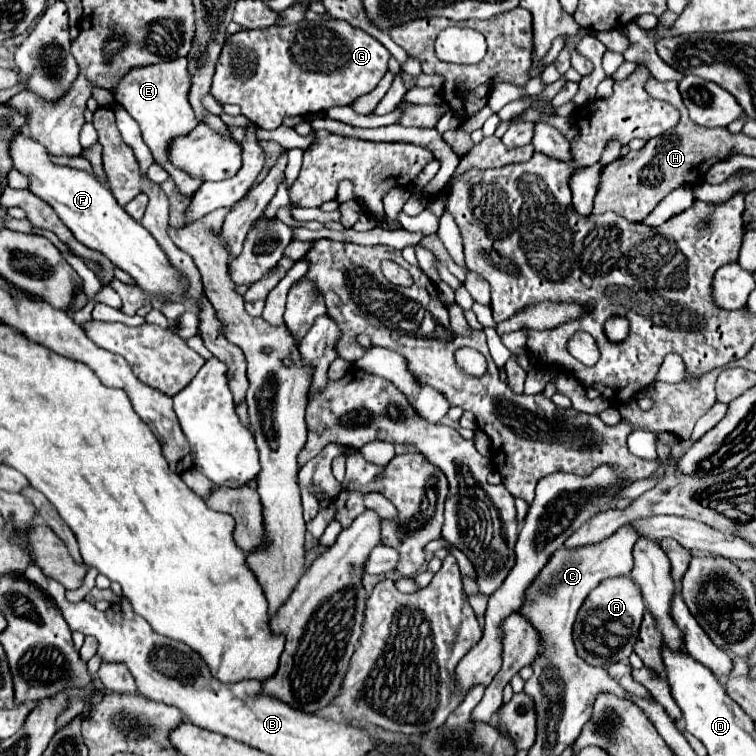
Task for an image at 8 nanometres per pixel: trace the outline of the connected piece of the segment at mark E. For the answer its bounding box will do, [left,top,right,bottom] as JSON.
[113,56,203,198]

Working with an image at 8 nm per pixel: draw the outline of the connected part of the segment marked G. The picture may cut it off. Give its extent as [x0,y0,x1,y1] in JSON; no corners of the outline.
[211,20,389,130]

